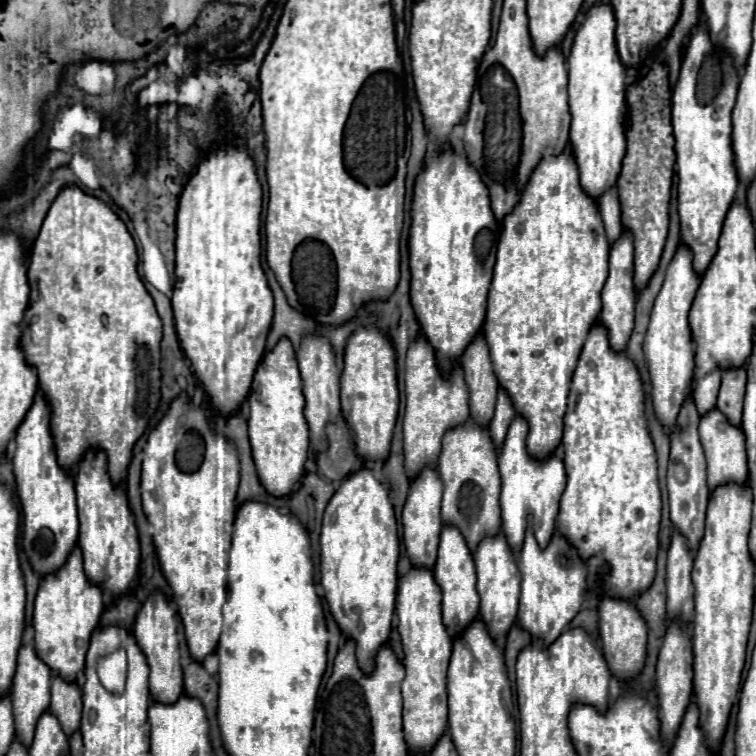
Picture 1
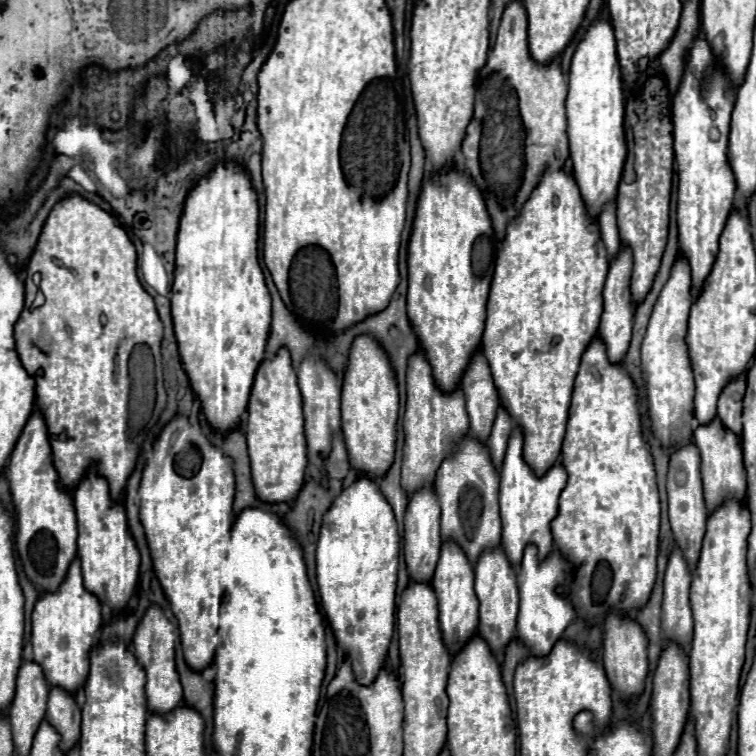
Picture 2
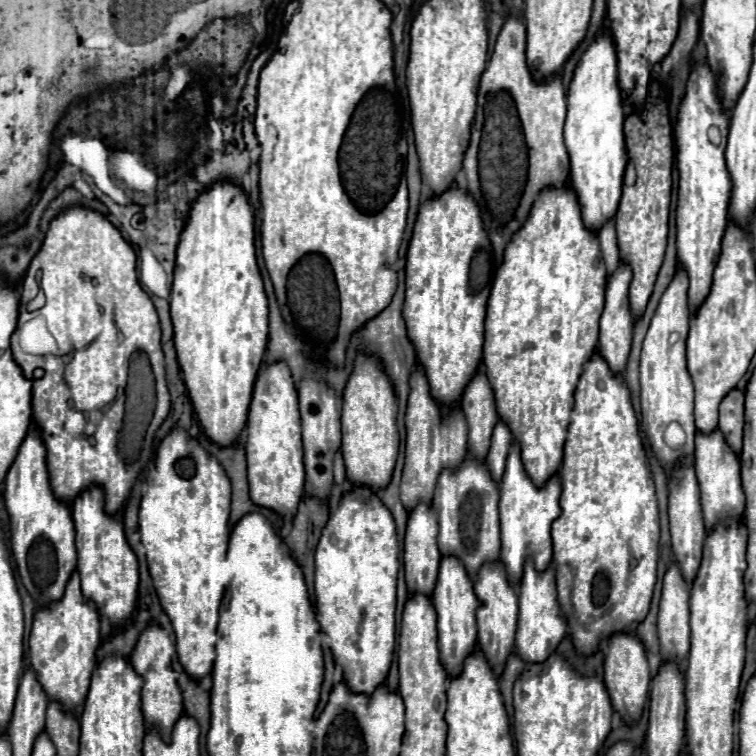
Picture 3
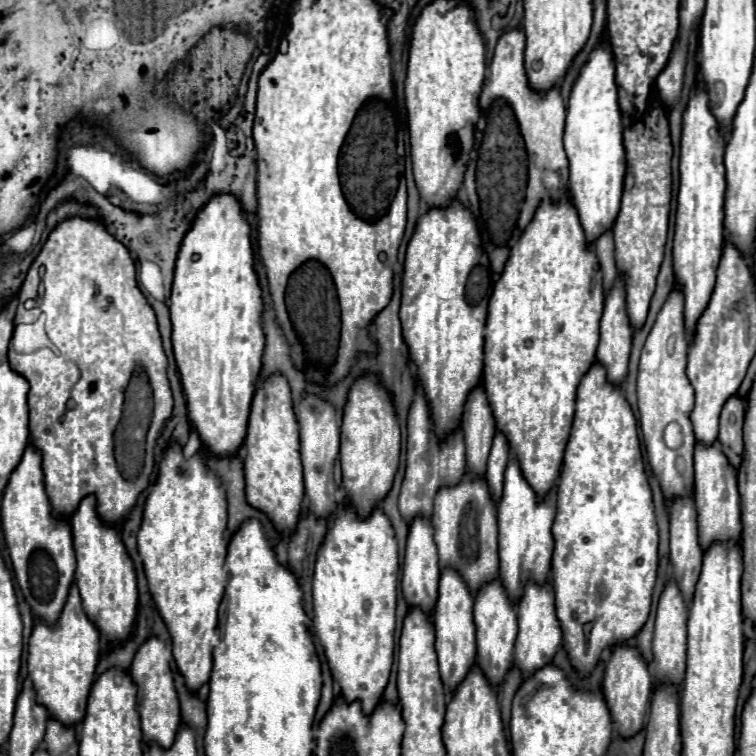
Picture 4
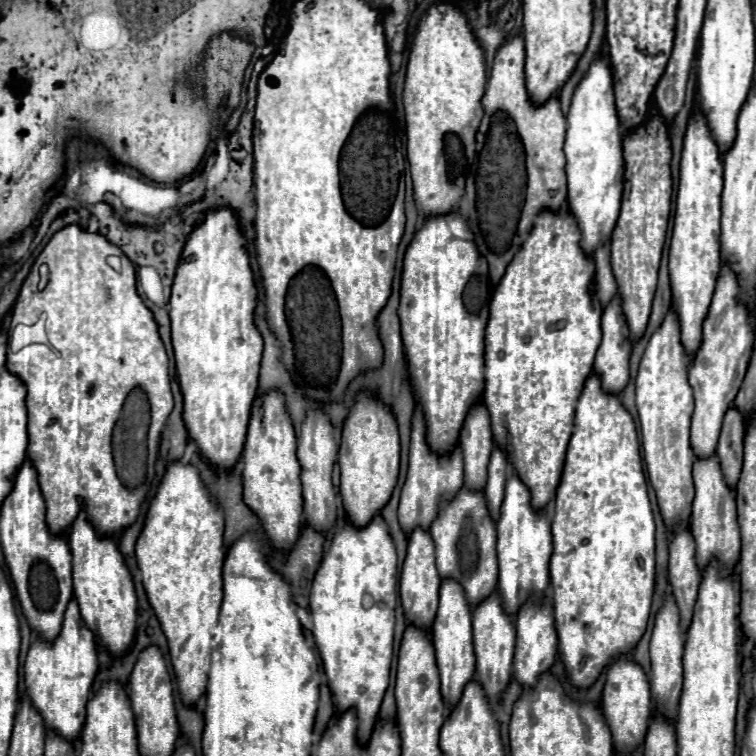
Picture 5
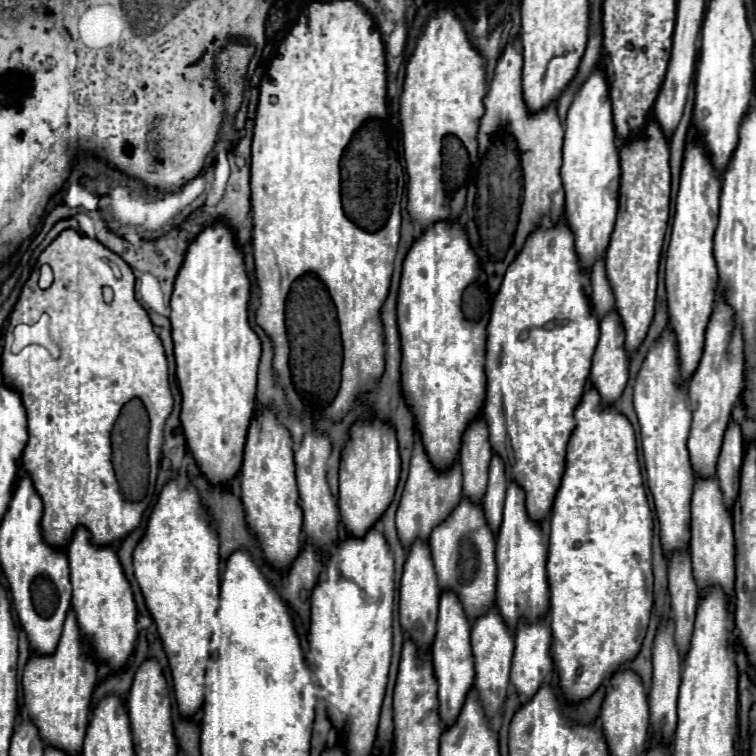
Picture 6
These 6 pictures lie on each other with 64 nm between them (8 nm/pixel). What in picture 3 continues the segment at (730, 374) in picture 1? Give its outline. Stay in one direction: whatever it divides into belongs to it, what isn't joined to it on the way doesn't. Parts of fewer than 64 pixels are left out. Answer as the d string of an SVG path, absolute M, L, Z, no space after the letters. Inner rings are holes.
M734 388L720 404L720 432L724 434L732 452L742 450L742 426L744 426L744 390Z

